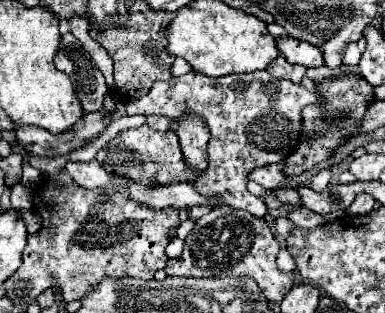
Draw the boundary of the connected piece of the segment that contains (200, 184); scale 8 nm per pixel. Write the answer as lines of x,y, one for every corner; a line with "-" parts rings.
190,71
170,83
154,83
150,93
142,99
118,103
118,111
122,111
122,115
158,113
170,119
190,111
200,113
206,119
212,137
208,143
208,167
196,179
194,189
220,205
264,217
268,211
266,203
254,199
246,191
248,175
256,167
286,161
302,135
302,107
310,103
314,103
312,91
286,79
274,79
268,71
236,73
218,79

